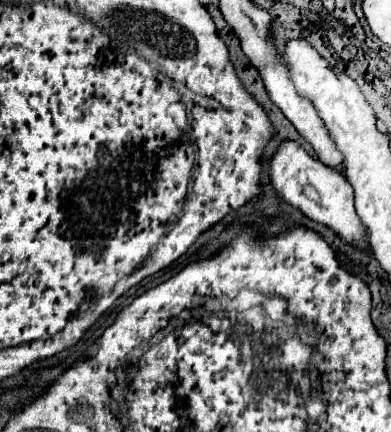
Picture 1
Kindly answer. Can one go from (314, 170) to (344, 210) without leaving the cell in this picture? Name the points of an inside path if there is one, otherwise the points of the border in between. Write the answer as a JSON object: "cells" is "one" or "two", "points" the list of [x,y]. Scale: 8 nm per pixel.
{"cells":"one","points":[[327,193]]}

